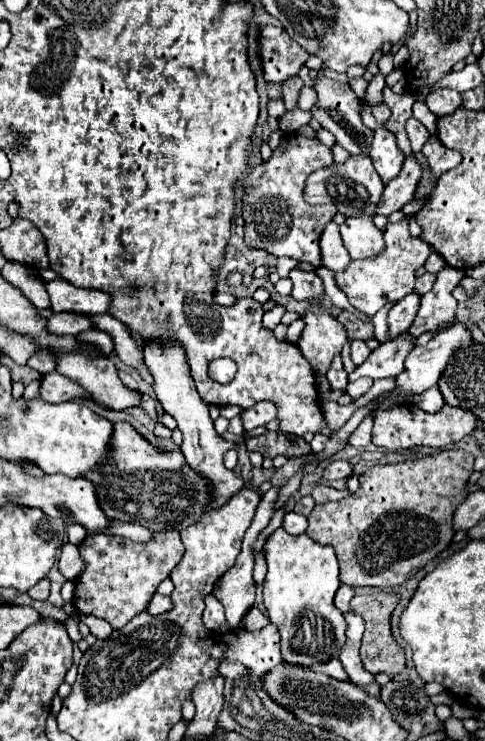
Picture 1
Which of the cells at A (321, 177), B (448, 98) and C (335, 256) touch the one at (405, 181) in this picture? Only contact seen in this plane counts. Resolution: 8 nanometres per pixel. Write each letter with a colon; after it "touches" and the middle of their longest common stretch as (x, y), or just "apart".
A: touches (382, 198)
B: apart
C: apart

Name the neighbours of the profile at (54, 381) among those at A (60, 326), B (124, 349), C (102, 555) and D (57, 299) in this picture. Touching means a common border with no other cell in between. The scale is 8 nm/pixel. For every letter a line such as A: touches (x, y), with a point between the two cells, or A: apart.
A: apart
B: apart
C: apart
D: apart

